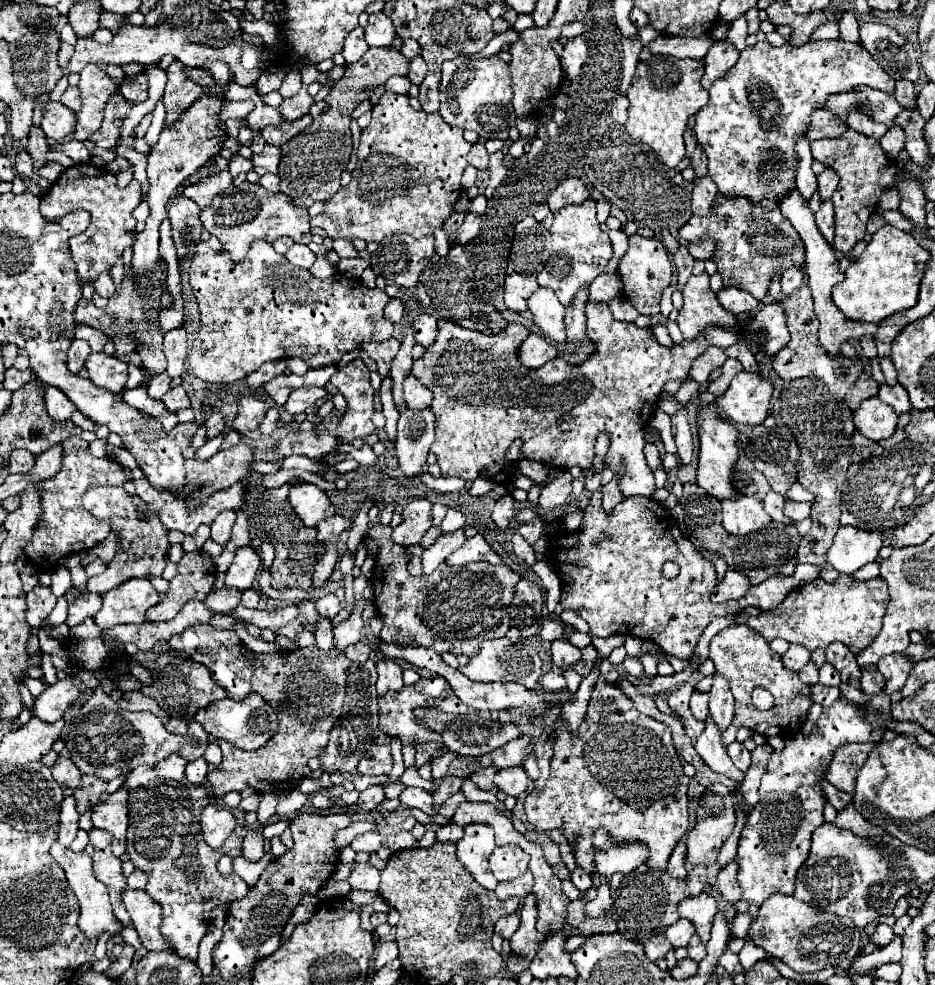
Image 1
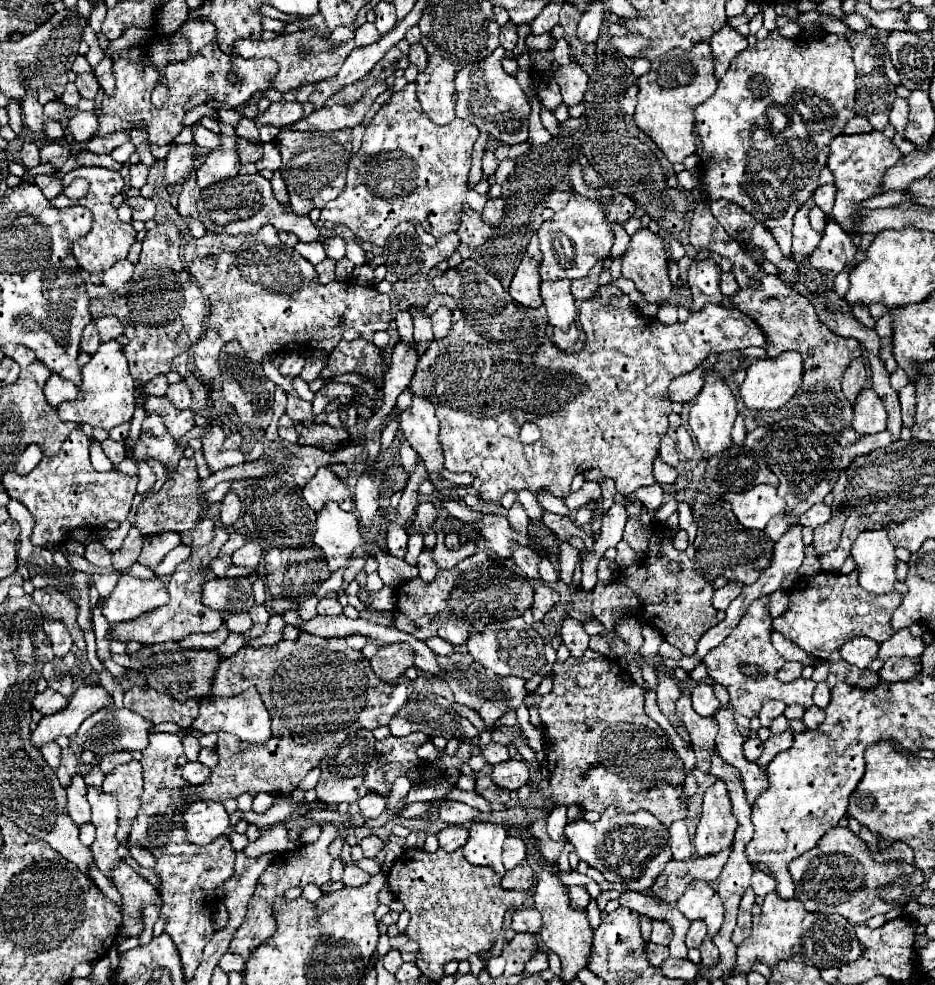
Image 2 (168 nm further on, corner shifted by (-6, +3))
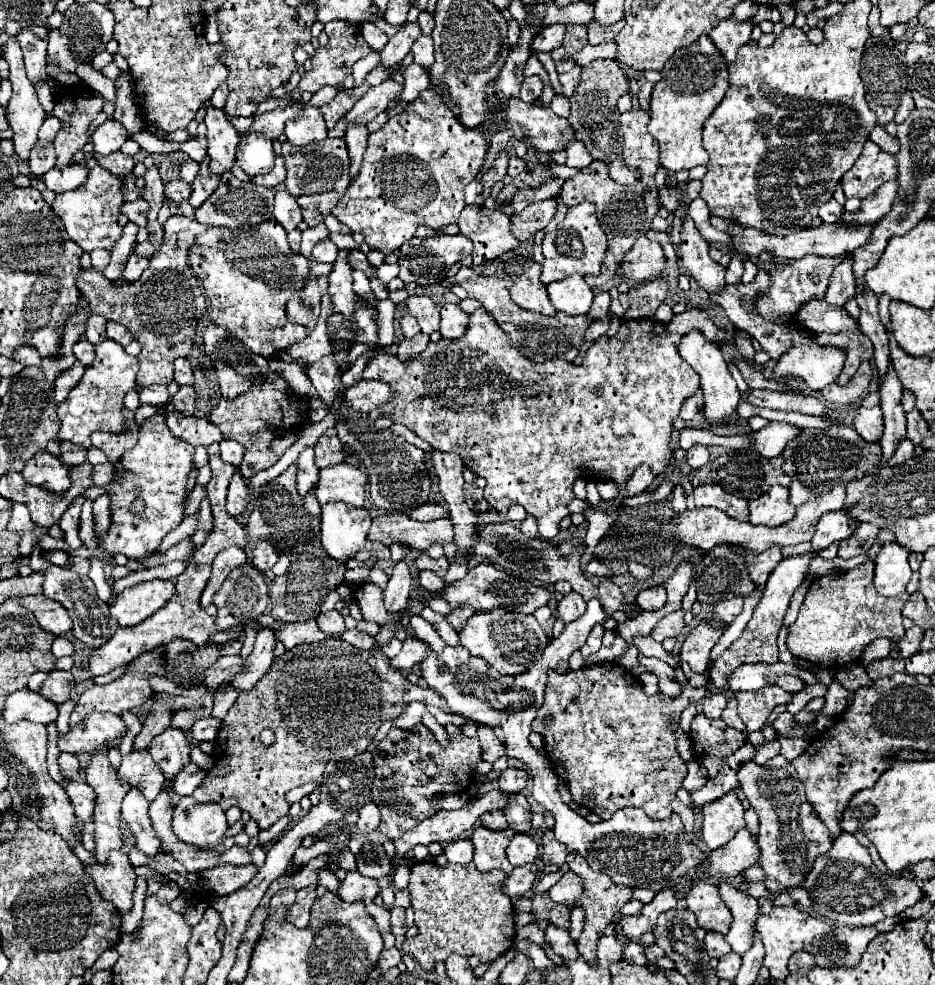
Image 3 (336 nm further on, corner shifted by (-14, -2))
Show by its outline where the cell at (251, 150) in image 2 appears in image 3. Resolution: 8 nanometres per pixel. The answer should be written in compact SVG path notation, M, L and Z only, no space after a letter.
M247 135L241 139L241 145L237 147L237 163L247 175L259 175L267 173L275 161L273 143L269 137L263 135Z

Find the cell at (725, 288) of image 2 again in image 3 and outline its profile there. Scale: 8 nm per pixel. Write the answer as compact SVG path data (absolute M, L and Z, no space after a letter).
M733 255L731 257L731 263L727 267L727 283L729 285L735 285L735 283L741 283L741 275L743 275L743 257L739 255Z

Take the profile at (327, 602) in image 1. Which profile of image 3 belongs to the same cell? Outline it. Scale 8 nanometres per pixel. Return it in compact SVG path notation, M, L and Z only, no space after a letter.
M325 611L325 613L319 613L317 615L317 625L323 633L327 635L333 635L333 637L339 637L343 631L345 631L345 623L343 623L343 617L339 611Z

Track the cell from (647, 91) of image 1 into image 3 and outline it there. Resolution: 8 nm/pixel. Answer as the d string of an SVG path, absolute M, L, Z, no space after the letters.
M691 43L679 51L681 53L663 67L661 81L653 87L649 123L649 133L659 141L661 165L673 173L709 163L709 155L701 145L701 131L729 87L727 61L715 45Z

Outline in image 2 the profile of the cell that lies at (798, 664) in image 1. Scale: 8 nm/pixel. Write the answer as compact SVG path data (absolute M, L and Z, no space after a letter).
M785 662L785 666L779 670L779 680L787 682L787 680L795 680L801 676L803 664L801 662Z

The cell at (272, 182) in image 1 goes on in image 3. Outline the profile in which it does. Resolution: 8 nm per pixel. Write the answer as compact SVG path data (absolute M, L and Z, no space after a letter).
M281 191L275 195L273 217L287 233L297 229L297 225L301 223L301 209L299 209L297 201L287 191Z

